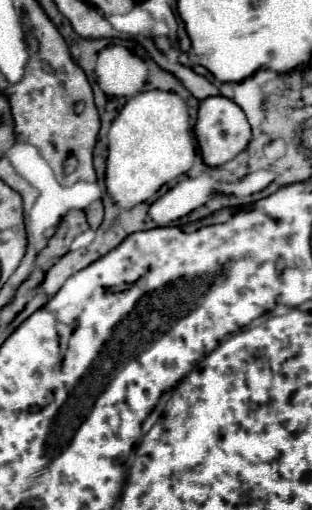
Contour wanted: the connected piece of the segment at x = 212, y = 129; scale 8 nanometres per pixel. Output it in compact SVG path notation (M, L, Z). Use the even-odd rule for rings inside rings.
M208 97L200 103L198 107L198 121L194 125L194 135L196 135L196 141L198 141L198 147L200 147L200 155L202 155L202 161L208 165L208 167L222 167L226 165L228 161L232 161L238 153L242 153L250 139L252 139L252 133L250 133L250 123L244 115L244 111L228 97Z

